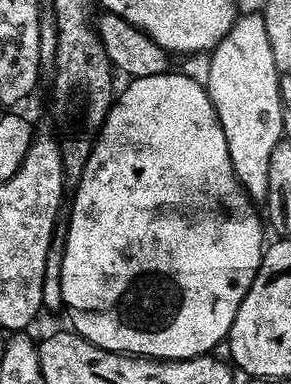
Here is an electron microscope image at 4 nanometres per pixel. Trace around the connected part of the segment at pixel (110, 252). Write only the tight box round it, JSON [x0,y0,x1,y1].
[60,71,266,361]

